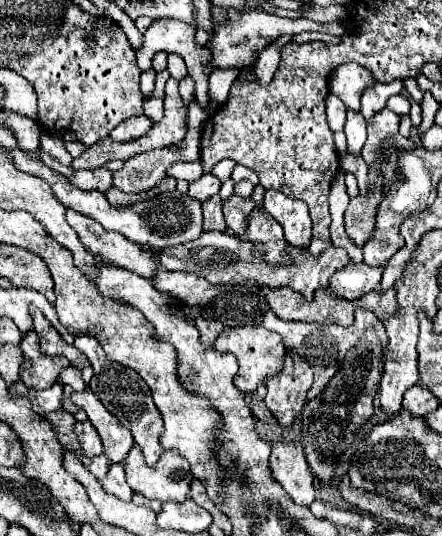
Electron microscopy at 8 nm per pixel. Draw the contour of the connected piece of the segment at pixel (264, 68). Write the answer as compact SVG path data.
M283 35L276 40L276 42L272 42L264 52L268 52L268 54L262 54L260 58L258 58L258 62L256 62L256 66L250 70L250 72L246 72L246 70L242 70L240 72L240 76L238 78L244 78L244 80L258 80L260 84L268 84L270 80L272 80L272 76L274 76L274 72L276 72L276 68L278 68L278 48L280 46L284 46L286 42L291 42L291 35Z

